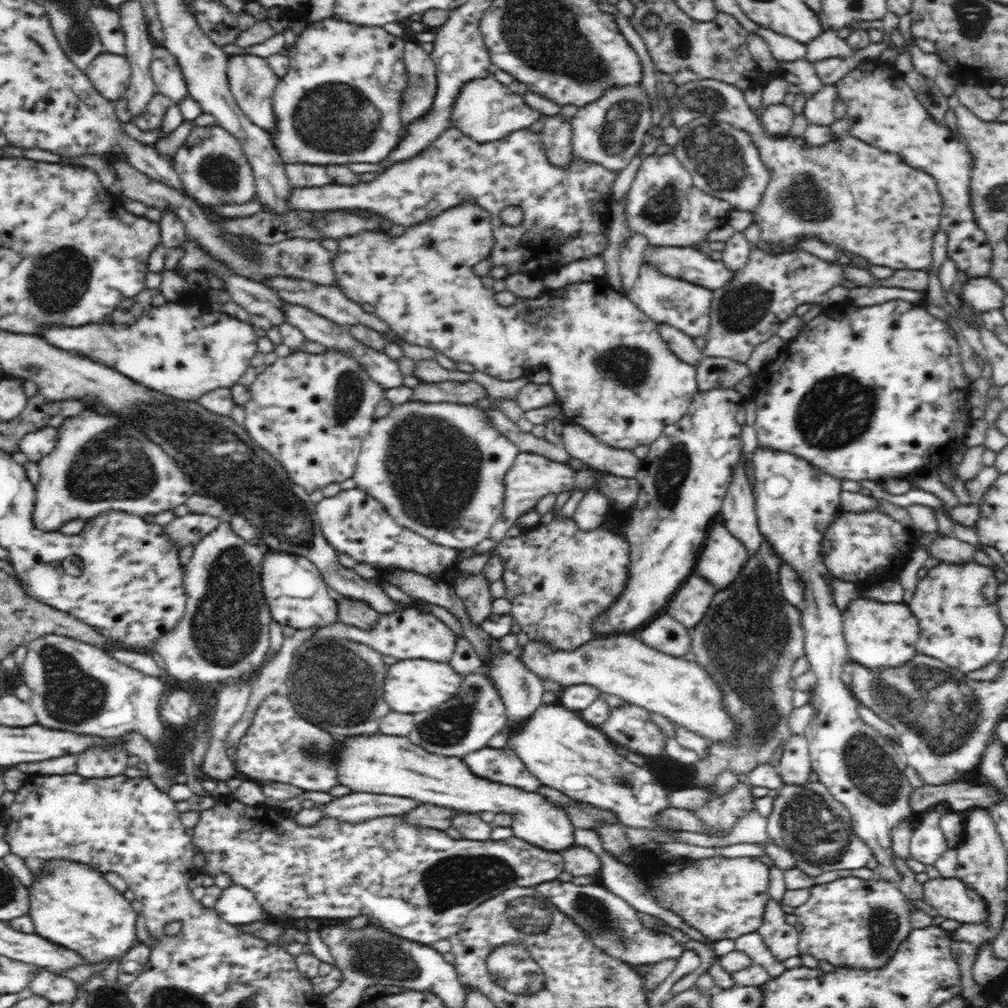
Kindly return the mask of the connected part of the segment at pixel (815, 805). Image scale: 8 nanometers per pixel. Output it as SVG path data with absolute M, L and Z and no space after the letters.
M821 782L784 783L778 791L779 795L773 800L773 811L767 818L766 831L795 860L830 872L864 868L868 860L873 858L872 849L854 834L849 810Z

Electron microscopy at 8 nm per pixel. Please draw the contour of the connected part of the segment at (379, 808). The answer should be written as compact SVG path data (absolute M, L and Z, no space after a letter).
M354 792L335 797L326 804L317 804L310 799L305 799L301 803L301 808L310 809L317 806L323 810L323 818L356 824L356 822L366 822L372 818L404 815L418 805L419 802L412 798Z

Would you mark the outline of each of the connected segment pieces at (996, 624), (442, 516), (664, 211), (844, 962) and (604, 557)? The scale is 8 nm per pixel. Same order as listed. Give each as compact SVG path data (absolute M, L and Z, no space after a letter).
M940 563L919 580L908 606L919 624L918 653L944 662L960 674L980 670L1000 654L1004 631L997 607L999 582L988 566L977 563Z
M408 401L395 405L384 417L375 419L353 475L356 488L385 507L396 522L440 546L464 550L490 537L492 525L504 510L504 478L521 454L474 403Z
M674 152L642 158L625 198L625 217L630 231L646 237L650 246L657 247L689 246L696 249L709 232L727 224L728 212L733 209L729 202L700 190Z
M849 876L814 884L808 900L793 910L798 923L804 927L799 933L797 956L810 955L832 966L849 966L862 971L885 968L913 930L910 909L906 895L898 886L882 879L862 880Z
M558 515L550 524L538 524L516 537L505 536L494 548L504 564L502 581L505 598L511 602L509 615L526 632L529 640L543 640L555 650L576 650L578 646L596 637L593 632L595 618L620 596L628 581L630 545L627 539L597 528L582 532L572 517Z

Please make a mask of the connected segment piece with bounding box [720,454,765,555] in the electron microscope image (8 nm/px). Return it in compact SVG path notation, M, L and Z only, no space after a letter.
M742 454L724 498L720 519L727 531L746 547L750 555L760 548L765 538L757 523L753 487L746 476L745 465L746 459Z

